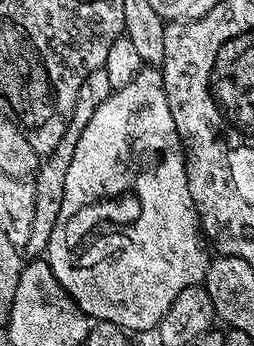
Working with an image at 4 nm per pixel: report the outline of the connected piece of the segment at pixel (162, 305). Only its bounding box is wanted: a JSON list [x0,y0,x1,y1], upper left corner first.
[47,75,211,330]

